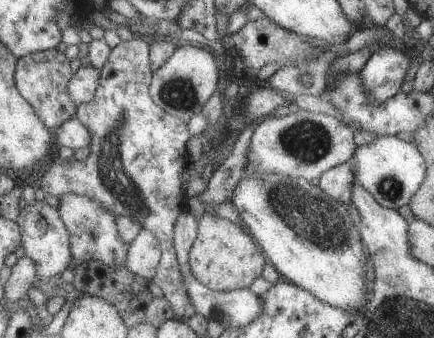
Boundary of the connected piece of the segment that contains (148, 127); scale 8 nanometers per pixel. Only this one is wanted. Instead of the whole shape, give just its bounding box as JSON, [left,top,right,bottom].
[39,37,195,320]

